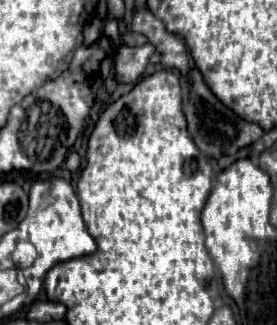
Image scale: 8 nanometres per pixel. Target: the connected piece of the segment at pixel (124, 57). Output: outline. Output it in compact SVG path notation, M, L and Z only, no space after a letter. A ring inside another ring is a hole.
M146 43L142 47L118 47L114 65L116 79L120 83L136 83L154 51L156 47L152 43Z

